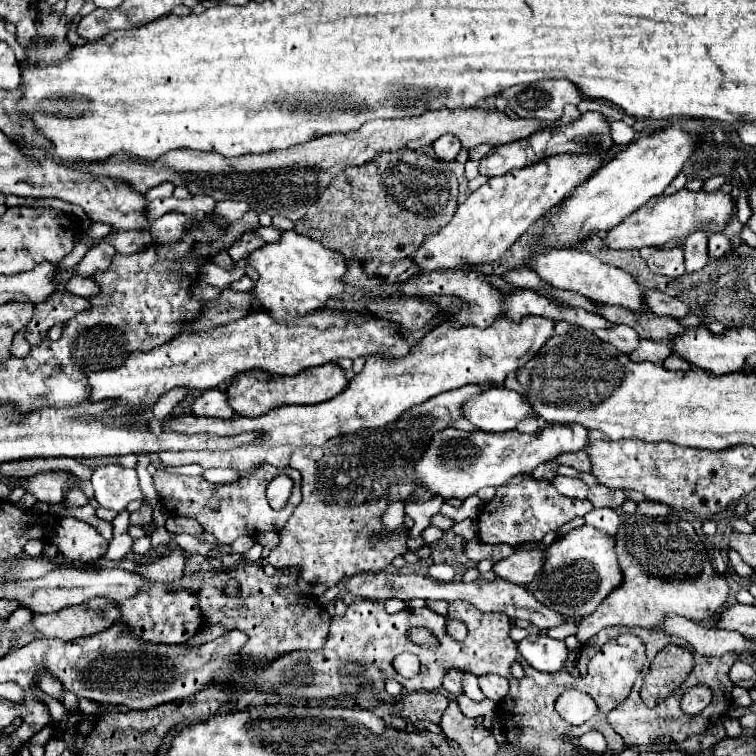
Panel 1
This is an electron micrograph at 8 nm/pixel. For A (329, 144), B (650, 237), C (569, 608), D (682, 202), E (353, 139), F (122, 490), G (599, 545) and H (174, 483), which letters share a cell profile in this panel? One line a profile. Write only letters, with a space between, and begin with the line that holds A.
A E
B D
C G
F
H

